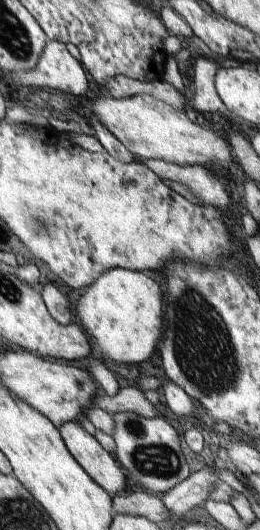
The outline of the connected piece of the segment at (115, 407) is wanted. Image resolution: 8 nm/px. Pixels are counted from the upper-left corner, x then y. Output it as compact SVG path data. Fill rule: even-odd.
M139 386L120 388L113 396L104 394L96 398L95 406L109 412L111 415L118 413L136 413L144 418L151 419L158 416L156 405L152 404L144 395Z

